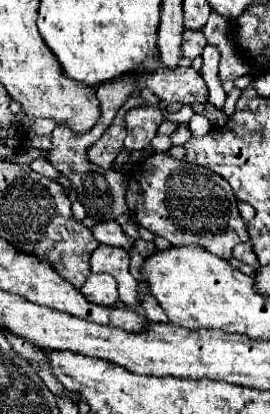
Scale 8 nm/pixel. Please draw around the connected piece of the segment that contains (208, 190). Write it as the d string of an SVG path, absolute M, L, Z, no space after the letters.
M153 153L135 165L127 187L127 207L135 213L135 221L141 227L149 229L153 235L165 237L171 245L201 245L225 261L231 259L235 245L249 241L249 233L245 221L239 215L231 185L221 175L187 161L173 159L169 153Z

